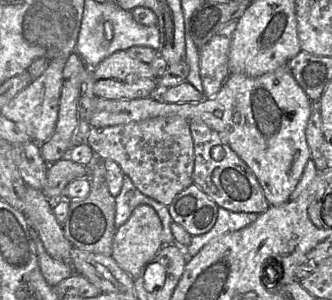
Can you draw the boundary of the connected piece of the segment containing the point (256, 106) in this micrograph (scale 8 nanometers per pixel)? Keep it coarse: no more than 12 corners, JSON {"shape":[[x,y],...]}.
{"shape":[[283,65],[229,74],[198,103],[93,100],[91,127],[199,119],[268,203],[311,158],[313,102]]}

